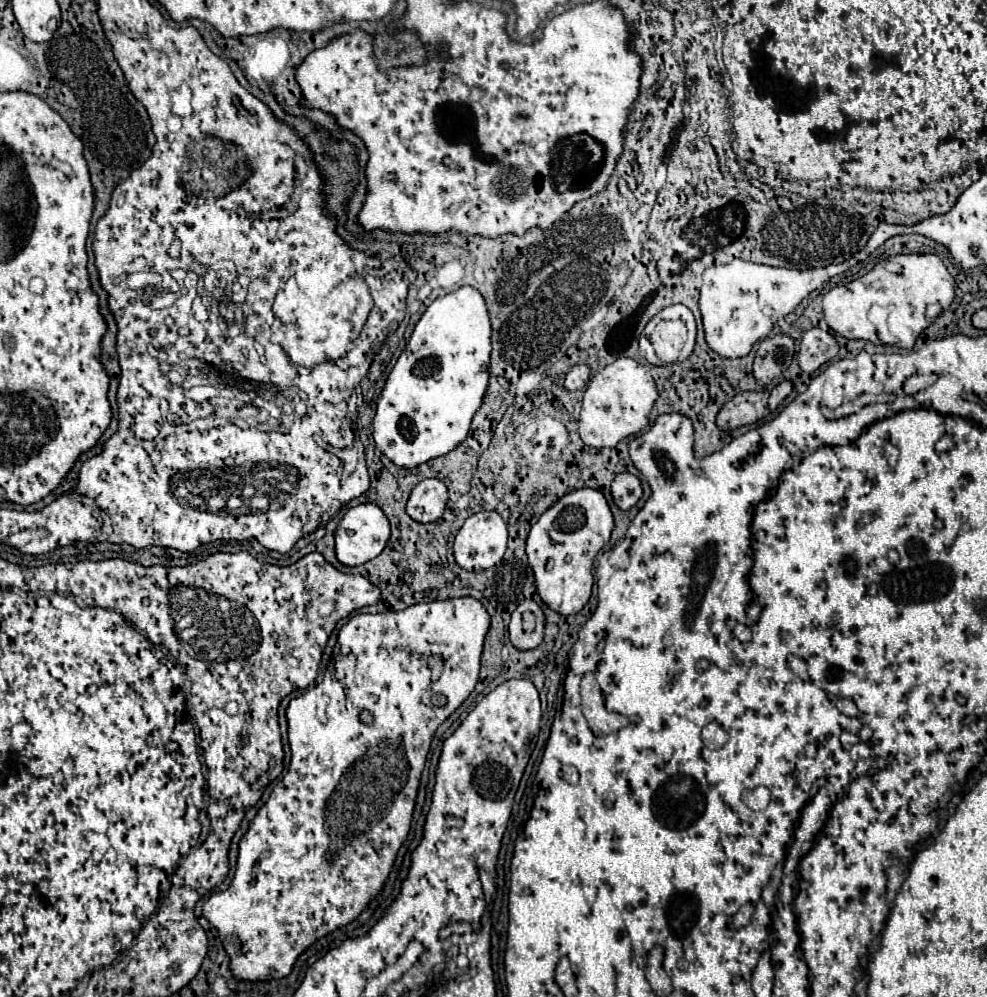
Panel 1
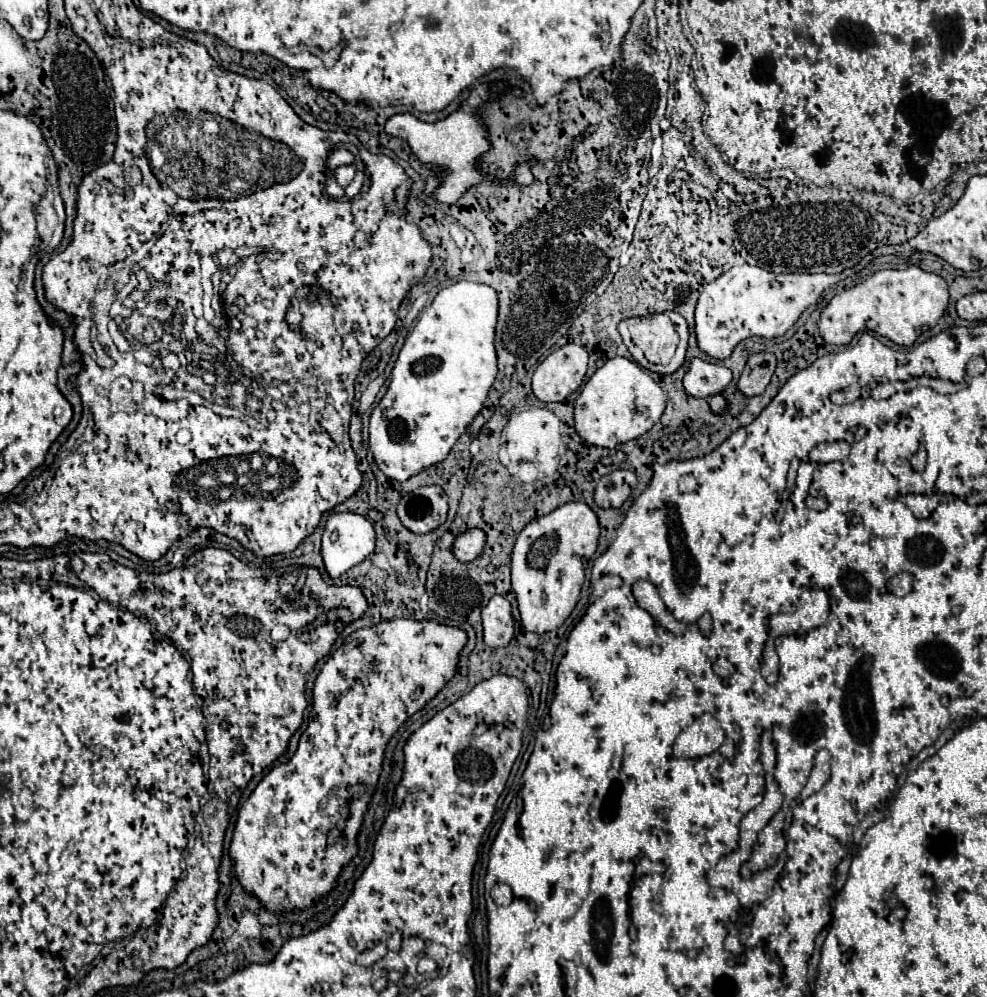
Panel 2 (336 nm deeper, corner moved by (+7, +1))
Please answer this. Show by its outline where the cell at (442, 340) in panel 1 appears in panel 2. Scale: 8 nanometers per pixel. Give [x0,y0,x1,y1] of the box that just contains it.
[370,282,498,482]

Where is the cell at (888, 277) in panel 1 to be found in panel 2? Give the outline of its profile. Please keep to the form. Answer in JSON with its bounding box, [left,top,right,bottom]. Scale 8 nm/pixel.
[818,266,948,346]

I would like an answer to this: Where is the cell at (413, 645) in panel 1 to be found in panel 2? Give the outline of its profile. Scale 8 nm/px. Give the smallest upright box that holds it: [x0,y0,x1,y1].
[230,618,466,912]

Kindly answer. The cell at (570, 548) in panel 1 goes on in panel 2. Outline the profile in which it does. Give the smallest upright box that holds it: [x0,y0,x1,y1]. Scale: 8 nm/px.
[512,502,600,632]

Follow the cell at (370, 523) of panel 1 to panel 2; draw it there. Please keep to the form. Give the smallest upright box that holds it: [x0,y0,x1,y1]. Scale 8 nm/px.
[322,512,376,578]

